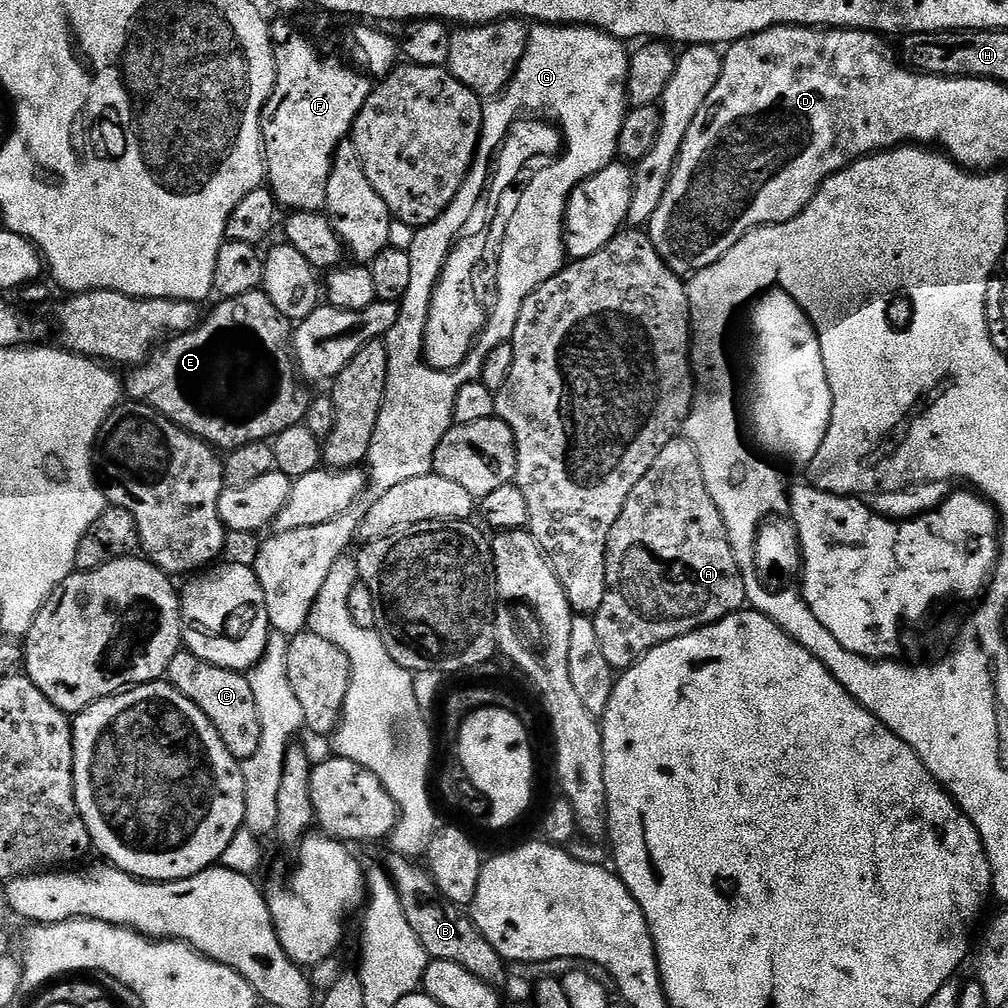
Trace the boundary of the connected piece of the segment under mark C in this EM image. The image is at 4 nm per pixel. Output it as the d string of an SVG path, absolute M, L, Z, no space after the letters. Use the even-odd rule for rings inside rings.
M182 650L172 659L166 673L167 683L173 684L179 692L186 694L208 717L226 742L226 748L234 758L243 762L255 754L262 741L262 722L258 703L248 676L243 672L228 670L198 658L193 652Z

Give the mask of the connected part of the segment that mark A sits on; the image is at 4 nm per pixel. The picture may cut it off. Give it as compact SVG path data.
M678 435L666 442L662 454L654 458L654 466L646 470L642 482L630 490L630 498L626 498L626 506L622 506L614 530L610 530L606 594L594 617L602 654L606 654L606 662L610 662L613 670L627 670L650 650L710 626L731 612L741 611L747 599L742 570L730 546L722 514L718 506L714 506L710 490L706 490L706 478L702 478L698 450L694 450L687 436Z

